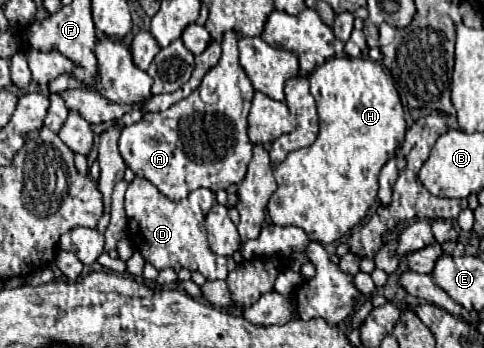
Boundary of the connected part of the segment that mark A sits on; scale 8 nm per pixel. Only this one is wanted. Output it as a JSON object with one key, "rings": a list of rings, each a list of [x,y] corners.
{"rings":[[[228,31],[222,39],[222,57],[200,87],[166,111],[146,113],[140,123],[122,129],[118,149],[136,177],[148,179],[170,201],[204,187],[210,191],[228,189],[244,179],[252,159],[248,139],[248,111],[254,87],[238,59],[238,33]]]}

